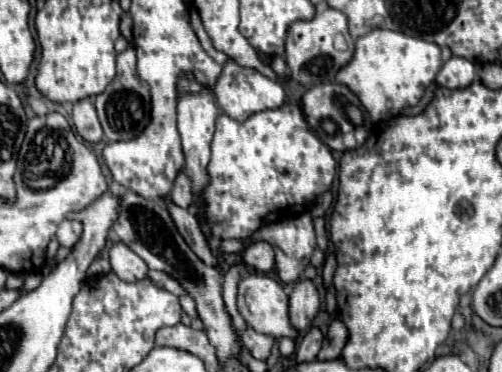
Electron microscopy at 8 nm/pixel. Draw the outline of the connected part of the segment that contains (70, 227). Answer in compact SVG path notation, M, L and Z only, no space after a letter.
M65 219L57 229L57 239L63 247L73 247L83 235L83 223L77 219Z

